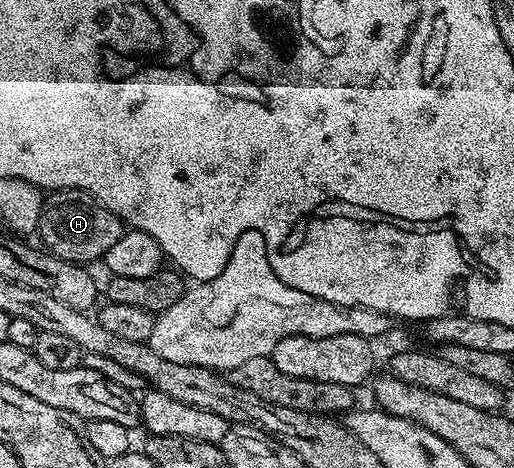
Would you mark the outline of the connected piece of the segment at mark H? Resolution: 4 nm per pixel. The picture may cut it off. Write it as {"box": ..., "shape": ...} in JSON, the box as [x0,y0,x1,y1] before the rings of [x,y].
{"box":[39,190,125,264],"shape":[[[53,190],[44,199],[39,241],[43,249],[56,258],[81,264],[99,263],[111,246],[118,241],[118,236],[125,232],[125,223],[110,208],[106,208],[93,195],[84,190]]]}

